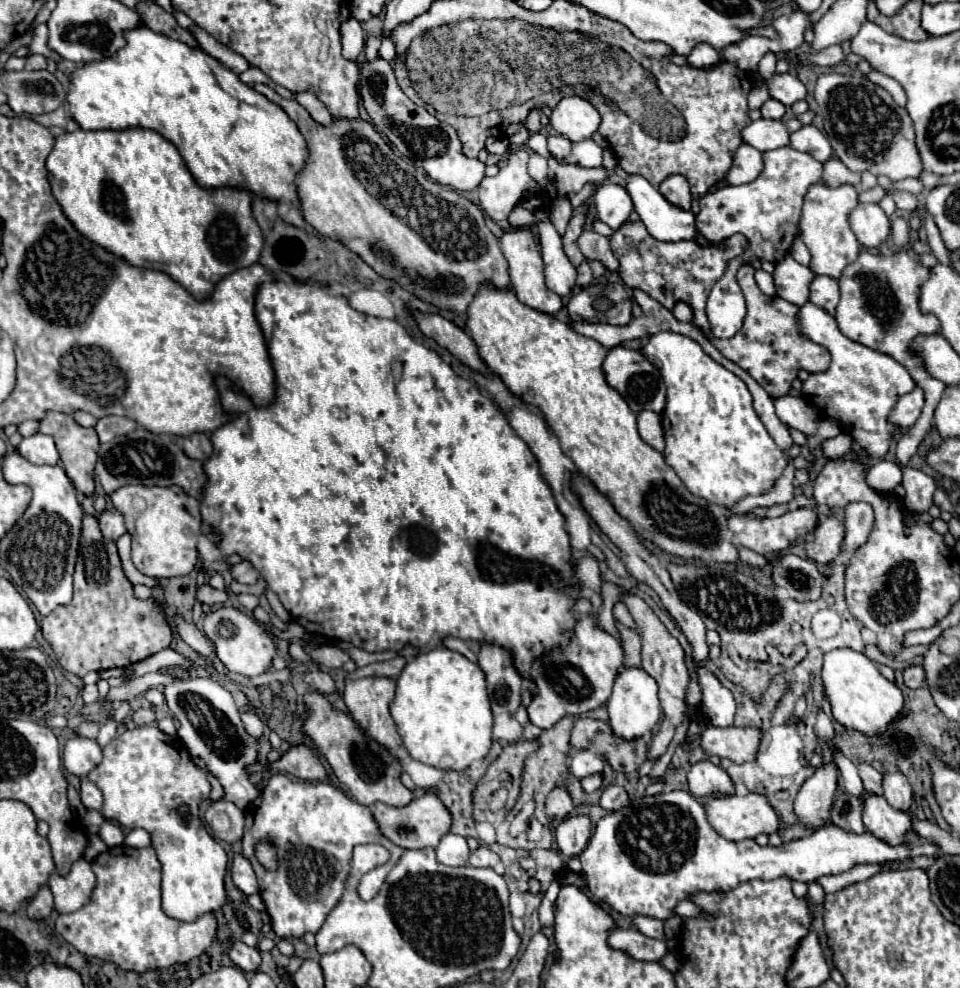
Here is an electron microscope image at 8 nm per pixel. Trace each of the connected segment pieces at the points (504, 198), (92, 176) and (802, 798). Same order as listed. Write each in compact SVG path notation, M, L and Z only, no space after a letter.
M524 150L512 152L500 172L494 178L484 178L478 186L480 204L492 220L506 220L514 210L514 204L526 196L526 188L530 188L530 184L538 184L530 178L526 164L528 154Z
M76 130L56 138L54 150L46 160L52 194L62 206L64 216L90 242L126 260L136 268L162 270L182 284L196 300L206 300L214 292L210 278L224 278L240 268L258 262L262 252L262 232L252 218L250 192L234 188L200 188L186 168L174 144L154 130Z
M824 762L802 784L794 802L794 812L798 814L802 824L818 828L828 820L828 812L836 792L836 782L838 782L838 766L834 762Z

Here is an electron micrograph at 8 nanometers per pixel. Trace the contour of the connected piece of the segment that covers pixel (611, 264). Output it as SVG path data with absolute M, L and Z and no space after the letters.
M584 230L580 234L580 238L576 240L576 244L588 260L596 260L596 262L604 264L608 270L618 270L618 260L614 258L606 236L600 236L592 230Z

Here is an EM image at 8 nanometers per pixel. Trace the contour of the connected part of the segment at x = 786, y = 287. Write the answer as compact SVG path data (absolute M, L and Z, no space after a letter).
M786 254L786 258L780 260L774 270L778 296L796 306L804 306L806 302L810 302L810 284L814 278L816 274L810 268L798 264L790 254Z

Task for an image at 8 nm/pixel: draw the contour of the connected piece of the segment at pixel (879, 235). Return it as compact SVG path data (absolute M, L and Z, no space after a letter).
M858 204L850 214L850 228L866 248L878 248L890 234L890 220L878 204Z

